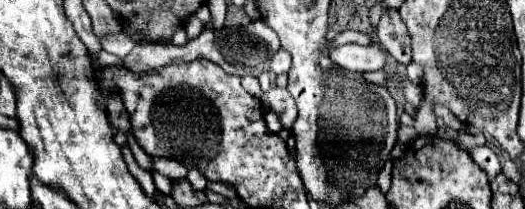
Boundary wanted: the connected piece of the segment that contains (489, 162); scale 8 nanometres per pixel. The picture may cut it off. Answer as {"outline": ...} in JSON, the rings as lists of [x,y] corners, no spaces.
{"outline":[[[476,146],[476,148],[472,148],[470,156],[472,156],[472,160],[474,160],[490,178],[494,178],[494,176],[502,170],[502,168],[500,168],[500,162],[498,162],[498,156],[496,156],[494,150],[488,148],[488,146]]]}

